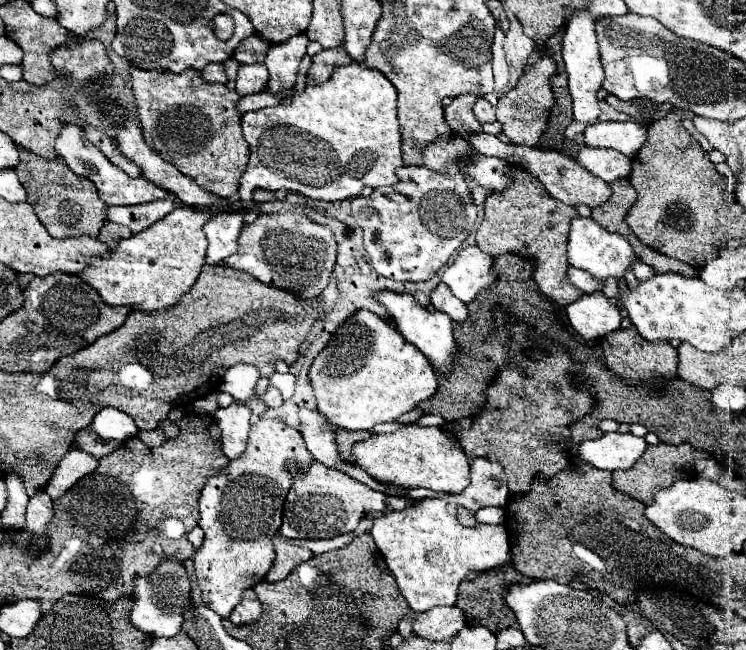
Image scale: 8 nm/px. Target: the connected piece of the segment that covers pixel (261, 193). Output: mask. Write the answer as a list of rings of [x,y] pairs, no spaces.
[[[256,189],[254,191],[254,201],[264,203],[264,201],[278,201],[284,199],[288,193],[286,191],[266,191],[266,189]]]

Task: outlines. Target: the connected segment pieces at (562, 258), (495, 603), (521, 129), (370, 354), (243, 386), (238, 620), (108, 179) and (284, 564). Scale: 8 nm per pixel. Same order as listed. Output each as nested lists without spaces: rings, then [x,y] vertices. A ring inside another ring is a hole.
[[[512,169],[512,177],[516,179],[512,187],[508,187],[508,191],[488,195],[484,205],[484,221],[476,233],[476,245],[492,257],[498,257],[506,251],[532,257],[536,261],[534,279],[540,291],[556,299],[560,305],[568,305],[582,295],[580,289],[570,287],[570,283],[566,281],[566,237],[570,231],[570,219],[574,219],[578,211],[576,207],[566,205],[550,197],[548,193],[542,195],[546,191],[544,185],[528,175],[528,171]]]
[[[512,565],[504,567],[504,569],[494,569],[494,571],[486,571],[480,573],[474,581],[462,581],[458,587],[458,605],[464,615],[466,615],[466,623],[468,625],[482,625],[488,627],[492,633],[500,633],[506,627],[518,627],[514,613],[510,611],[510,607],[506,605],[506,593],[512,585],[516,583],[532,583],[534,579],[524,577],[520,573],[516,573],[516,569]]]
[[[536,49],[532,53],[532,59],[530,59],[520,83],[512,91],[508,91],[504,97],[500,97],[500,101],[496,105],[496,119],[502,123],[504,135],[514,145],[528,145],[528,147],[538,145],[538,139],[544,133],[550,109],[554,105],[554,95],[550,89],[550,79],[554,73],[556,73],[554,61],[542,49]]]
[[[370,311],[354,313],[336,333],[332,343],[316,357],[310,383],[318,411],[334,427],[348,431],[372,431],[378,423],[392,423],[420,401],[438,393],[432,365],[396,329]]]
[[[236,365],[236,367],[230,367],[226,371],[226,375],[222,379],[222,385],[220,385],[220,391],[226,391],[226,393],[234,395],[234,399],[238,399],[238,401],[246,401],[254,393],[256,381],[258,381],[256,367]]]
[[[248,589],[248,591],[244,591],[240,603],[232,609],[228,619],[234,625],[248,625],[248,623],[254,623],[256,619],[260,619],[260,615],[262,615],[262,605],[260,605],[256,593],[252,589]]]
[[[74,123],[64,125],[64,129],[60,131],[60,135],[58,135],[58,139],[56,139],[56,153],[64,159],[64,163],[66,163],[76,175],[86,177],[86,179],[90,179],[90,181],[96,185],[98,195],[100,195],[100,199],[102,199],[106,205],[138,205],[138,203],[150,203],[150,201],[158,201],[158,199],[168,197],[168,191],[156,187],[156,185],[150,183],[148,179],[144,179],[142,175],[136,177],[136,179],[132,179],[132,177],[128,177],[124,171],[120,171],[116,165],[112,165],[112,163],[104,157],[104,153],[102,153],[98,147],[94,147],[94,145],[86,139],[84,131],[82,131],[78,125],[74,125]]]
[[[280,535],[274,537],[274,549],[276,549],[276,559],[266,575],[268,583],[276,583],[282,581],[294,567],[298,567],[300,563],[308,561],[312,557],[312,551],[290,545],[286,539],[282,539]]]

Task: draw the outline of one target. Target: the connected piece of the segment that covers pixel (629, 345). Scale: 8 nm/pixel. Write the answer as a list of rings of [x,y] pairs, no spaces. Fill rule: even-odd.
[[[634,327],[628,329],[616,329],[610,335],[602,339],[602,349],[608,367],[612,367],[624,381],[646,381],[656,377],[676,377],[676,365],[678,365],[678,353],[676,349],[666,341],[650,343],[640,337],[640,333]]]

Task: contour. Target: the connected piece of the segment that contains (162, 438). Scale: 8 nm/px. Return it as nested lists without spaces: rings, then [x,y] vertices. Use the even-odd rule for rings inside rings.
[[[160,427],[150,429],[150,431],[140,431],[138,437],[140,437],[148,447],[160,447],[160,445],[166,443],[166,435],[164,435],[164,431],[162,431]]]

